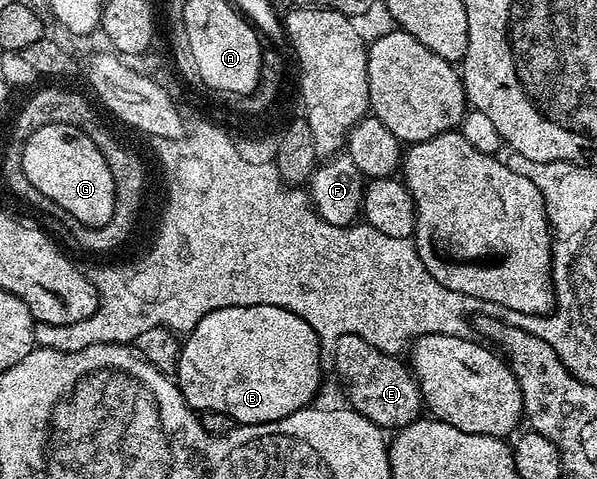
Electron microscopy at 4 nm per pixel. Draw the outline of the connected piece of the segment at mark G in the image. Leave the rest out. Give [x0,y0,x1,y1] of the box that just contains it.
[21,122,115,228]

